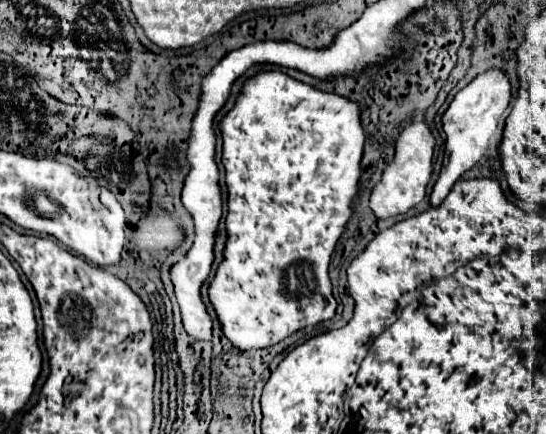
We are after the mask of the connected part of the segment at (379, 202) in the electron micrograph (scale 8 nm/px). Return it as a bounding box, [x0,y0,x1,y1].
[369,120,435,218]

